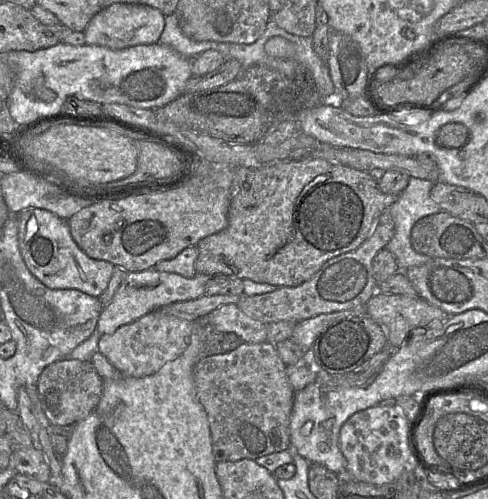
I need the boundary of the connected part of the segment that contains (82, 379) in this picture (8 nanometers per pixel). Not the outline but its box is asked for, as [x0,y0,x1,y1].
[37,359,103,425]

